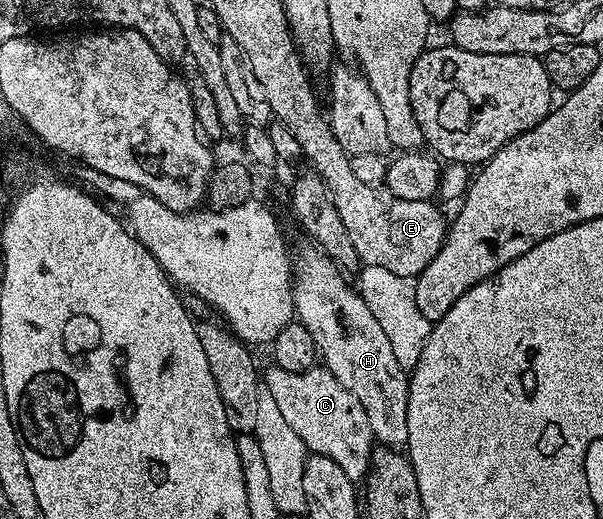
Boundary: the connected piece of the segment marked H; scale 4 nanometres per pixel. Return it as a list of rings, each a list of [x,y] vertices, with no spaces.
[[[334,259],[327,260],[327,285],[293,285],[295,317],[309,327],[313,343],[317,343],[322,364],[365,407],[376,440],[390,449],[402,450],[407,444],[408,370],[397,363],[393,347],[385,331],[377,324],[365,299],[343,275]]]

